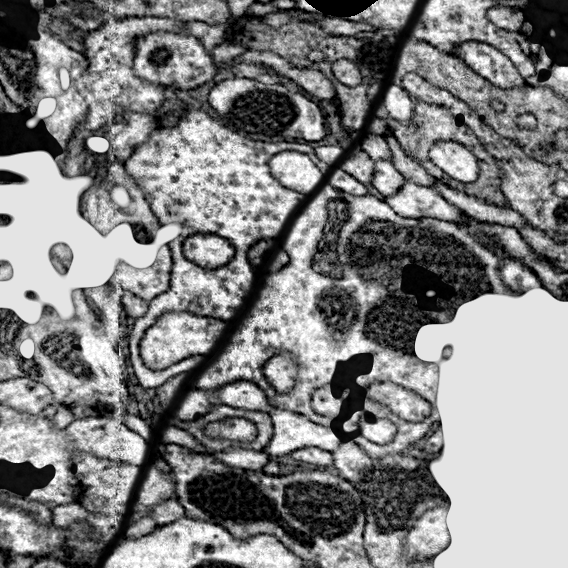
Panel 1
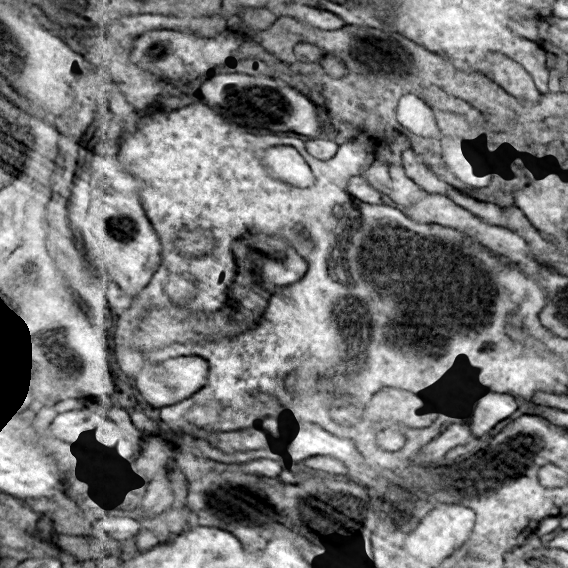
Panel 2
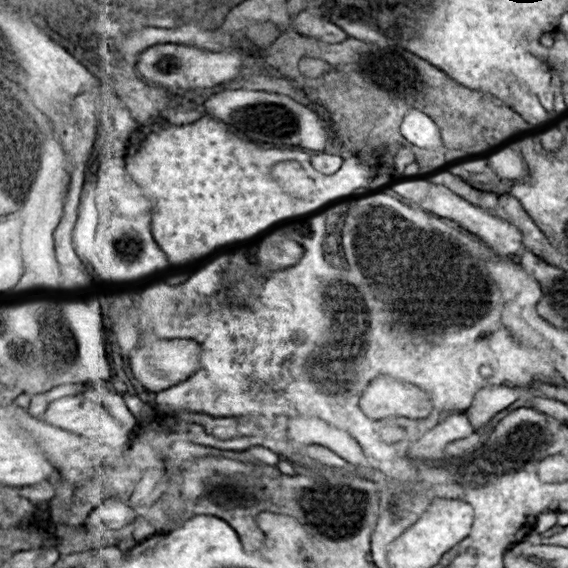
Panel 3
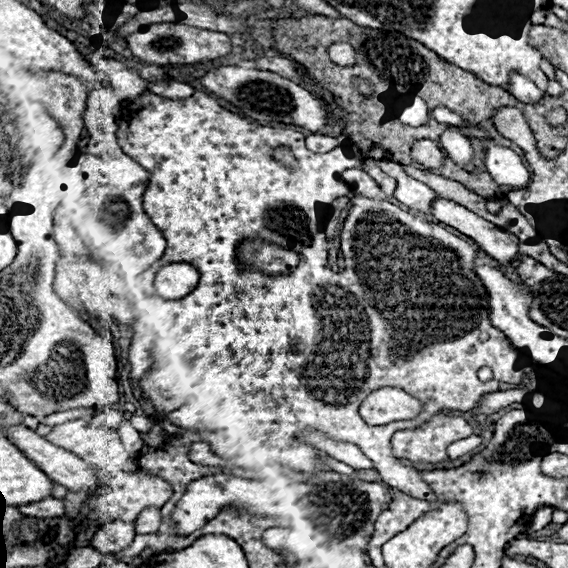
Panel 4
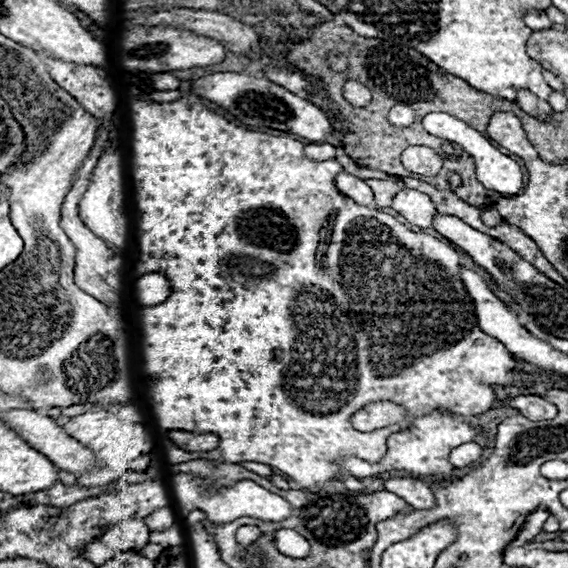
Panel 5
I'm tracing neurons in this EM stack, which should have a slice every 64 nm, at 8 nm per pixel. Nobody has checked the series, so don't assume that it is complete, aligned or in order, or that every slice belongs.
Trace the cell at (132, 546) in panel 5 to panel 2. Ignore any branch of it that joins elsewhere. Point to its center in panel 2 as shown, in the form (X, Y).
(119, 528)

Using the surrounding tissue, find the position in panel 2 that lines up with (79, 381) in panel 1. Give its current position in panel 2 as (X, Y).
(64, 373)

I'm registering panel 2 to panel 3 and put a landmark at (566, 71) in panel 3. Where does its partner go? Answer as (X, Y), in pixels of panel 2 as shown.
(561, 54)

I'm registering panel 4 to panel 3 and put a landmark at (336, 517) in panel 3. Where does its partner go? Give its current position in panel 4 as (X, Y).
(333, 518)

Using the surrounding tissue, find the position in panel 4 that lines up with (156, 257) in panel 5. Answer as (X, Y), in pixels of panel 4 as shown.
(181, 248)

